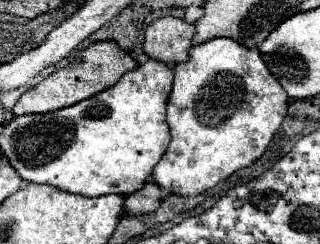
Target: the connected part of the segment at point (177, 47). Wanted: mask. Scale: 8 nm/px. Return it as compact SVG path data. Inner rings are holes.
M165 16L155 20L145 30L143 50L153 60L165 64L179 64L189 58L193 36L195 36L195 28L189 22L173 16Z

